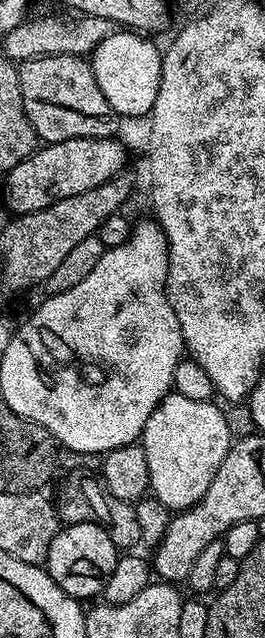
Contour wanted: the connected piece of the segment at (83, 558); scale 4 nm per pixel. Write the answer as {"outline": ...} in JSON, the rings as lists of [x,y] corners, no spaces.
{"outline":[[[94,523],[65,524],[50,543],[46,568],[54,583],[70,596],[99,598],[106,587],[106,579],[110,579],[110,571],[114,571],[117,556],[116,545],[102,527]]]}

